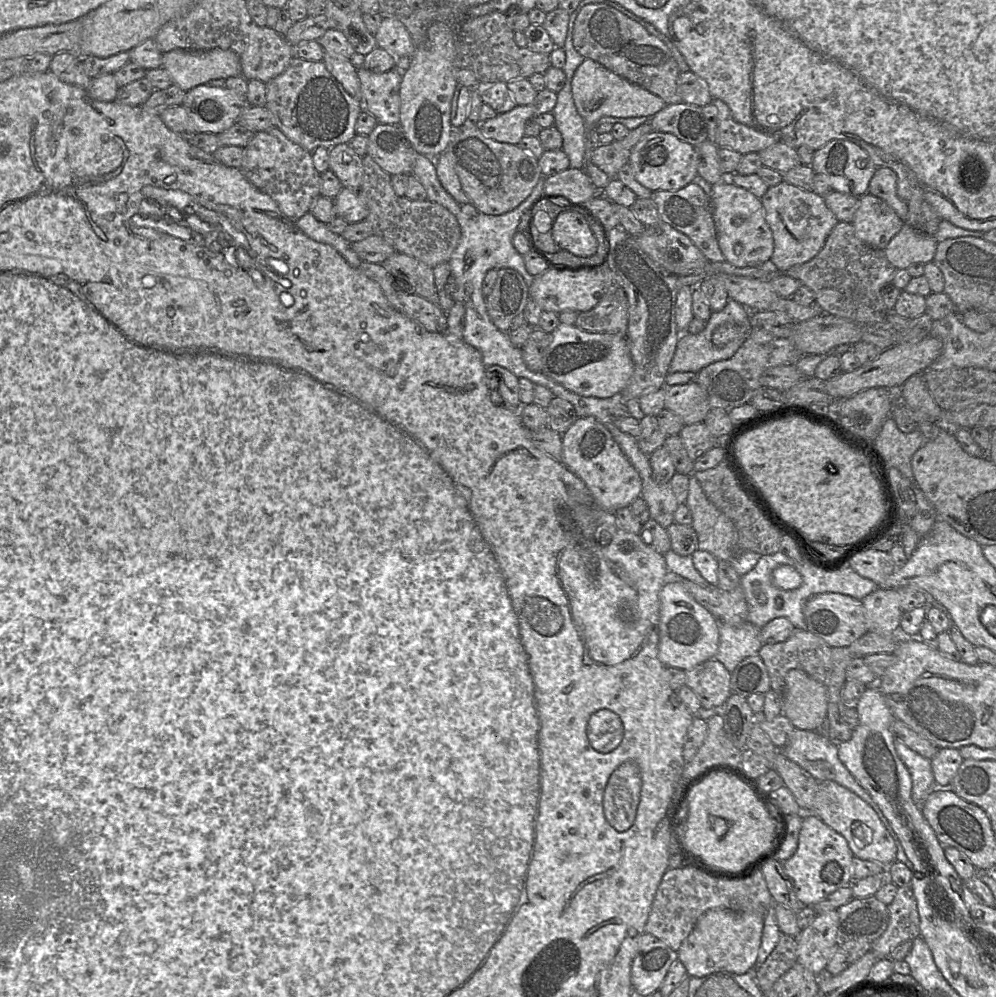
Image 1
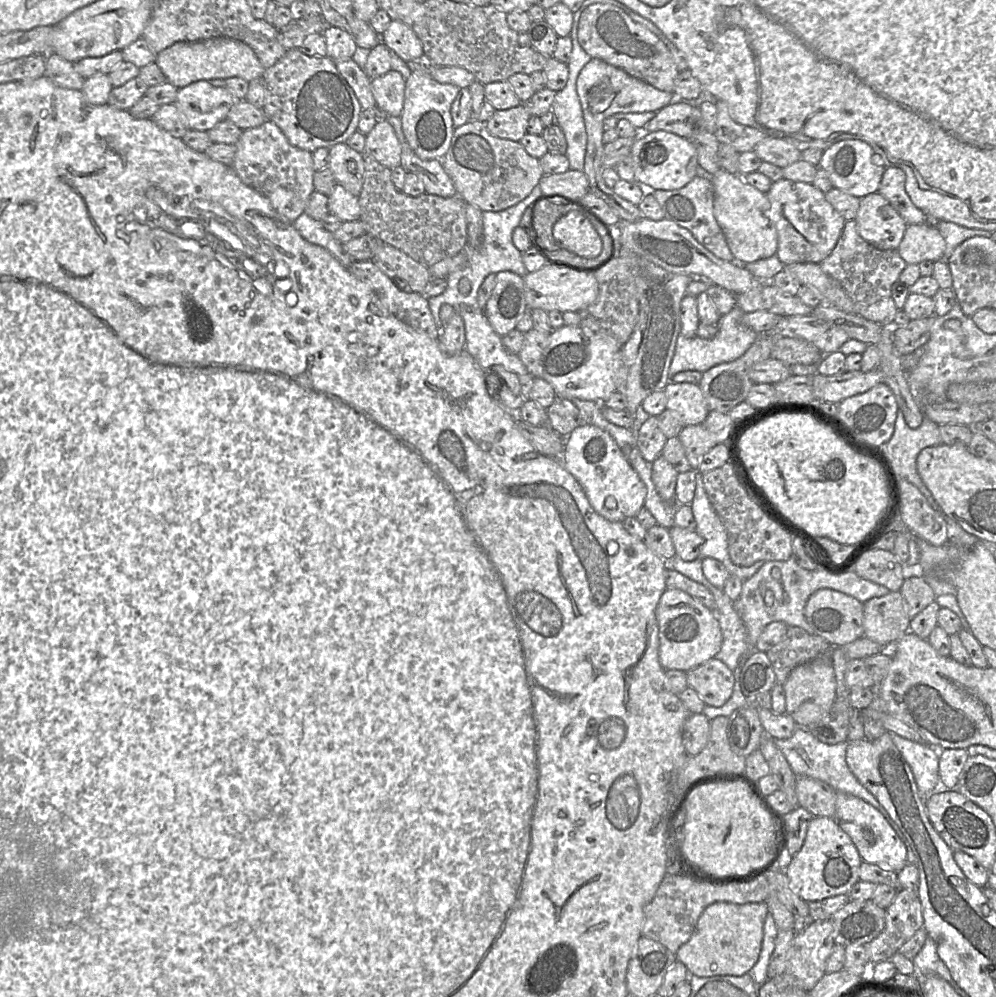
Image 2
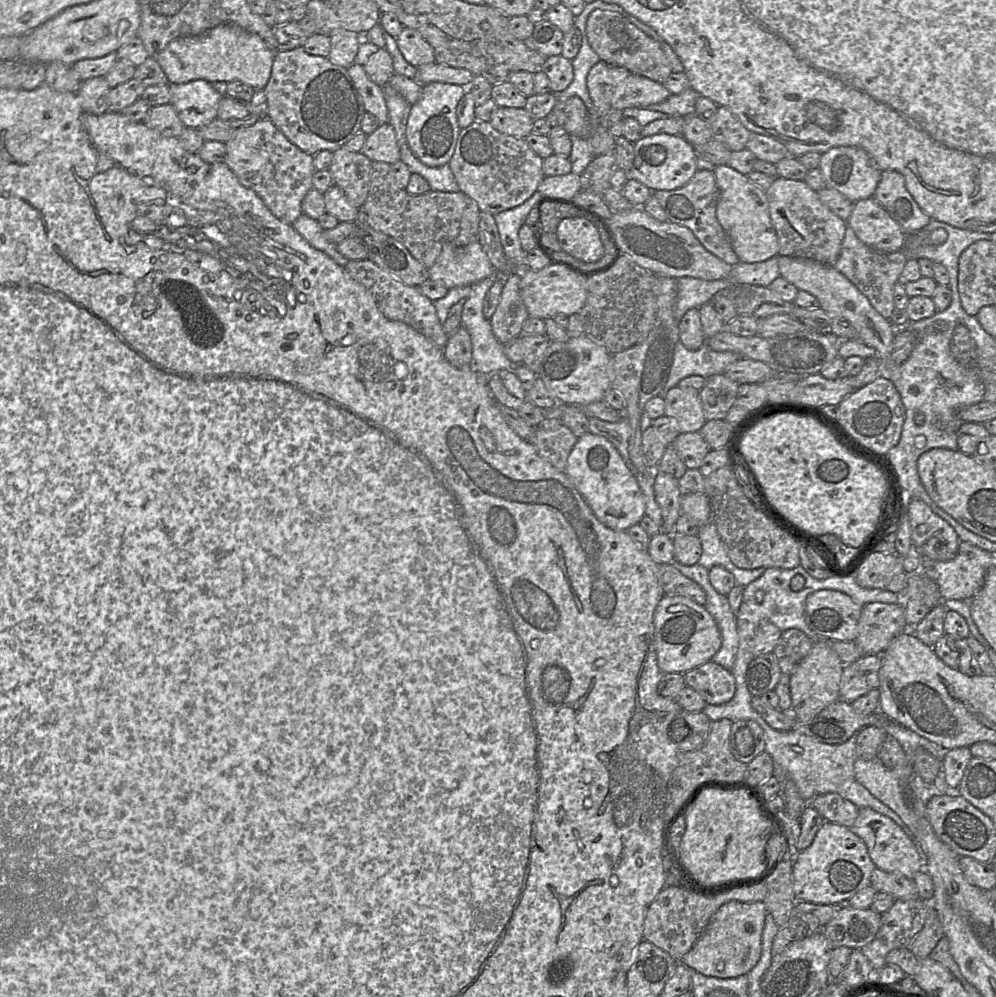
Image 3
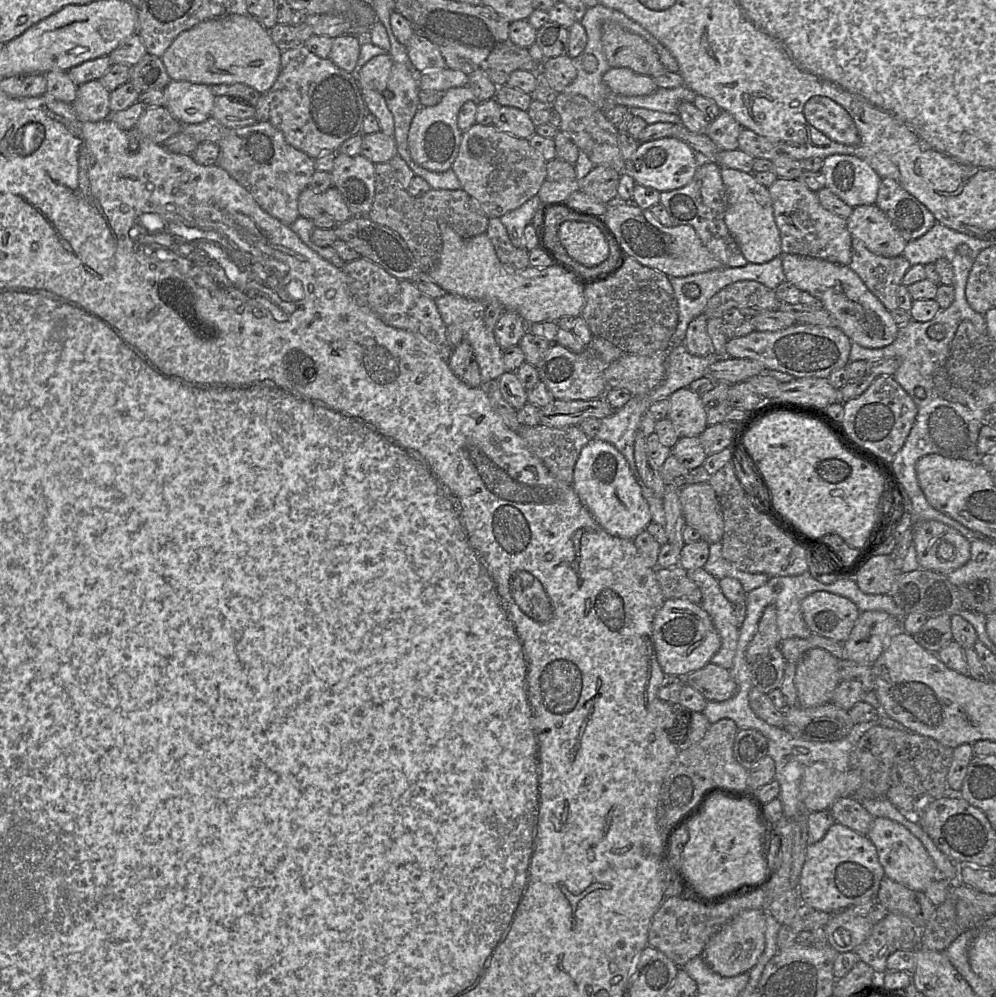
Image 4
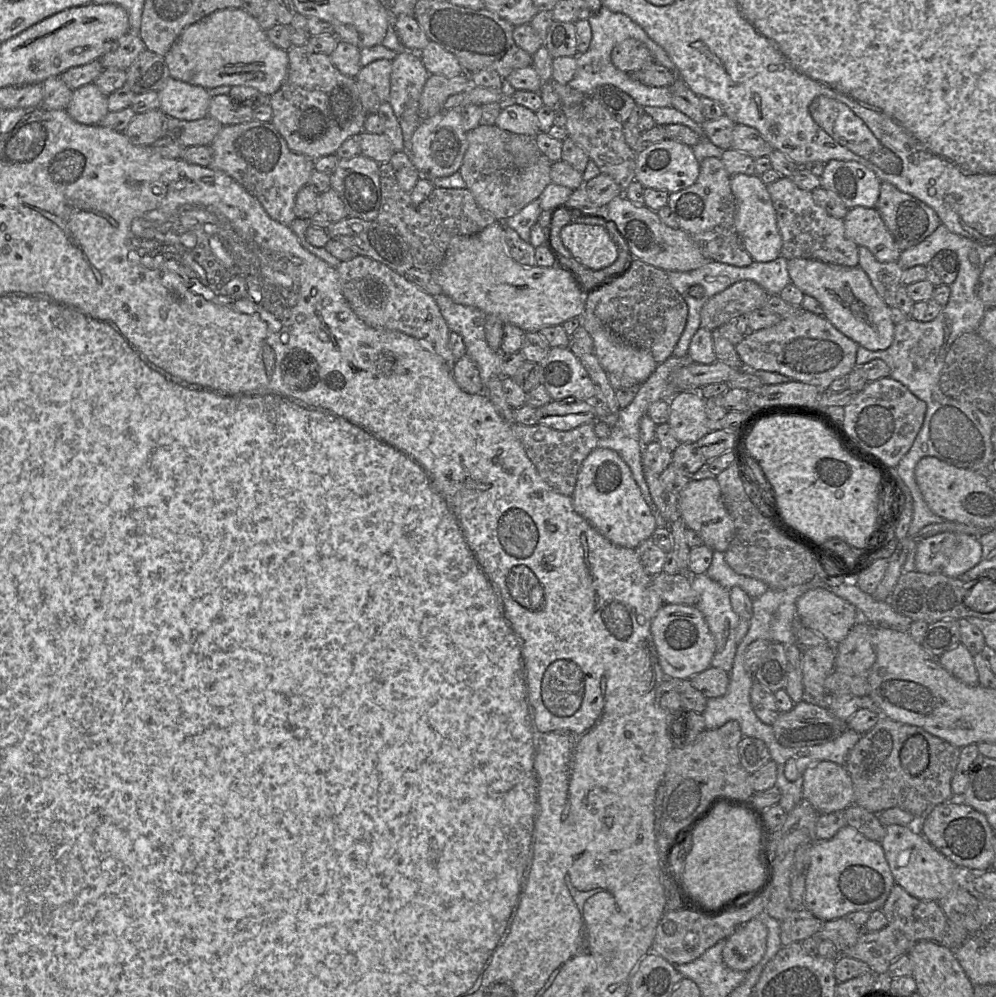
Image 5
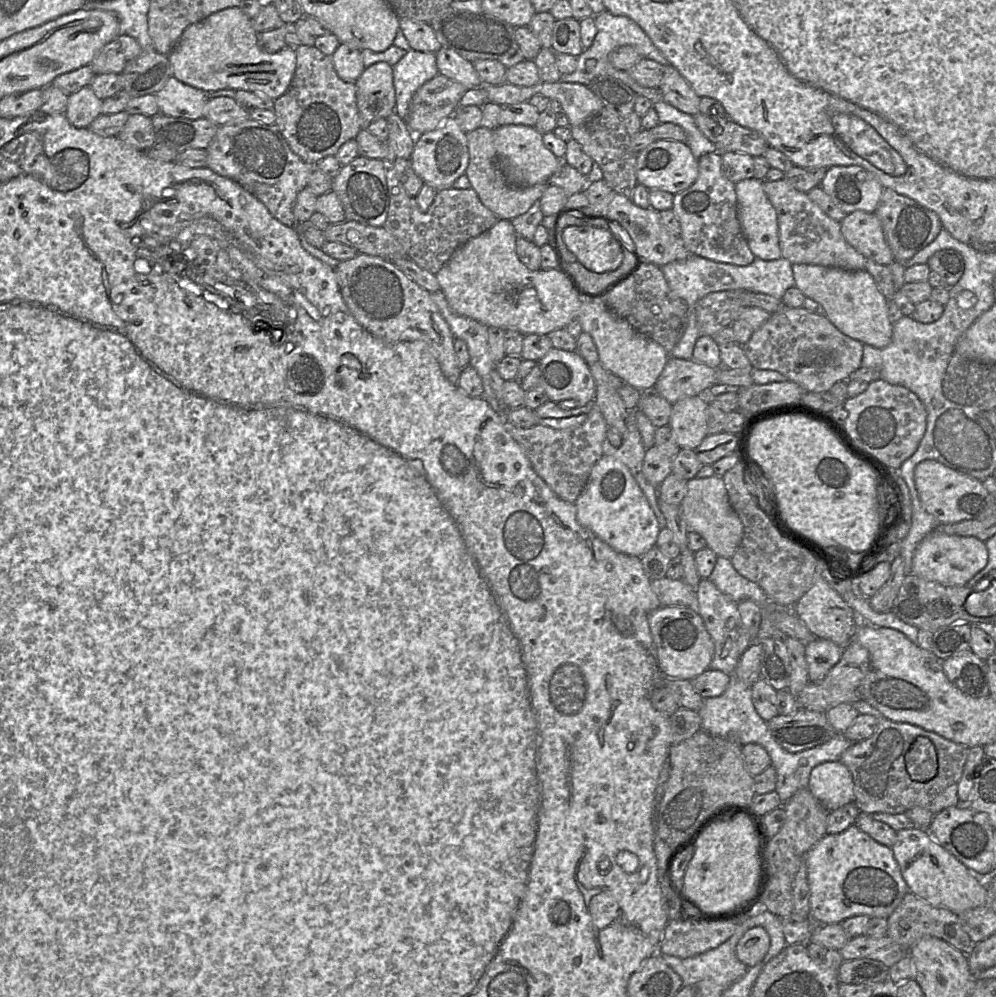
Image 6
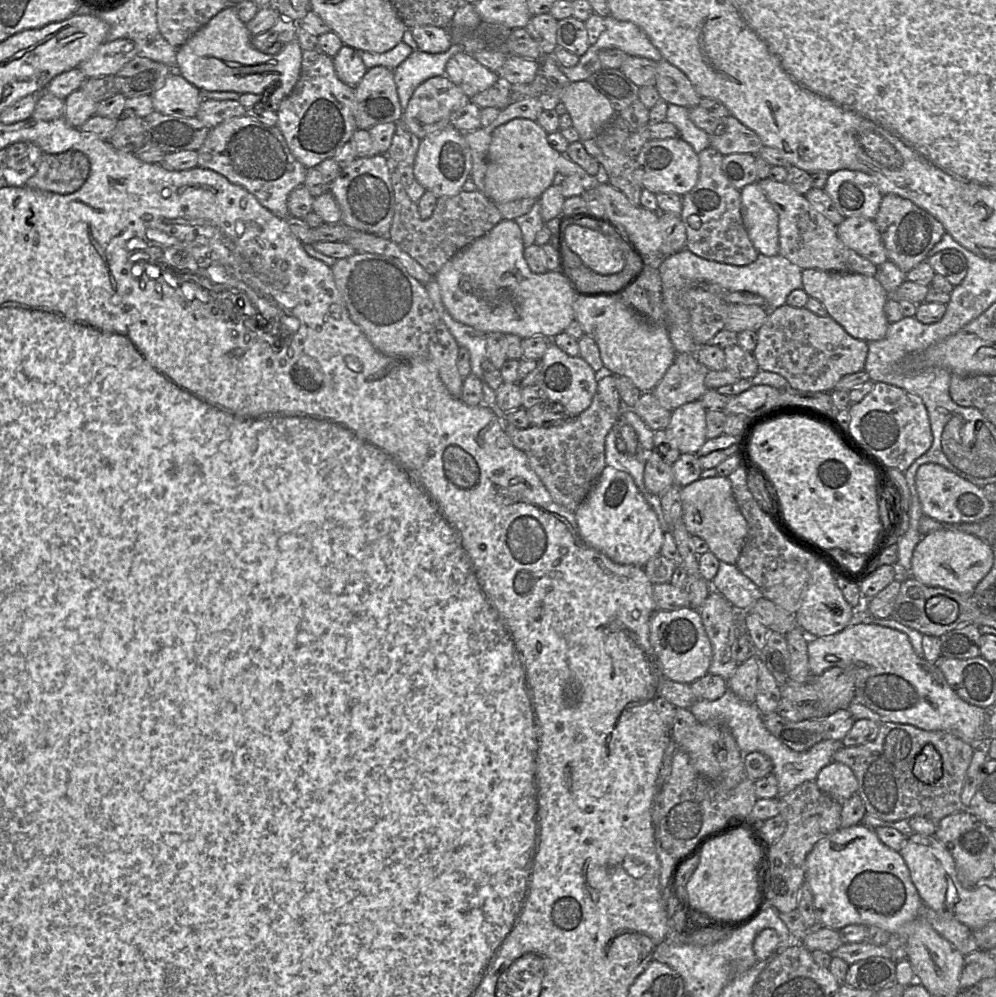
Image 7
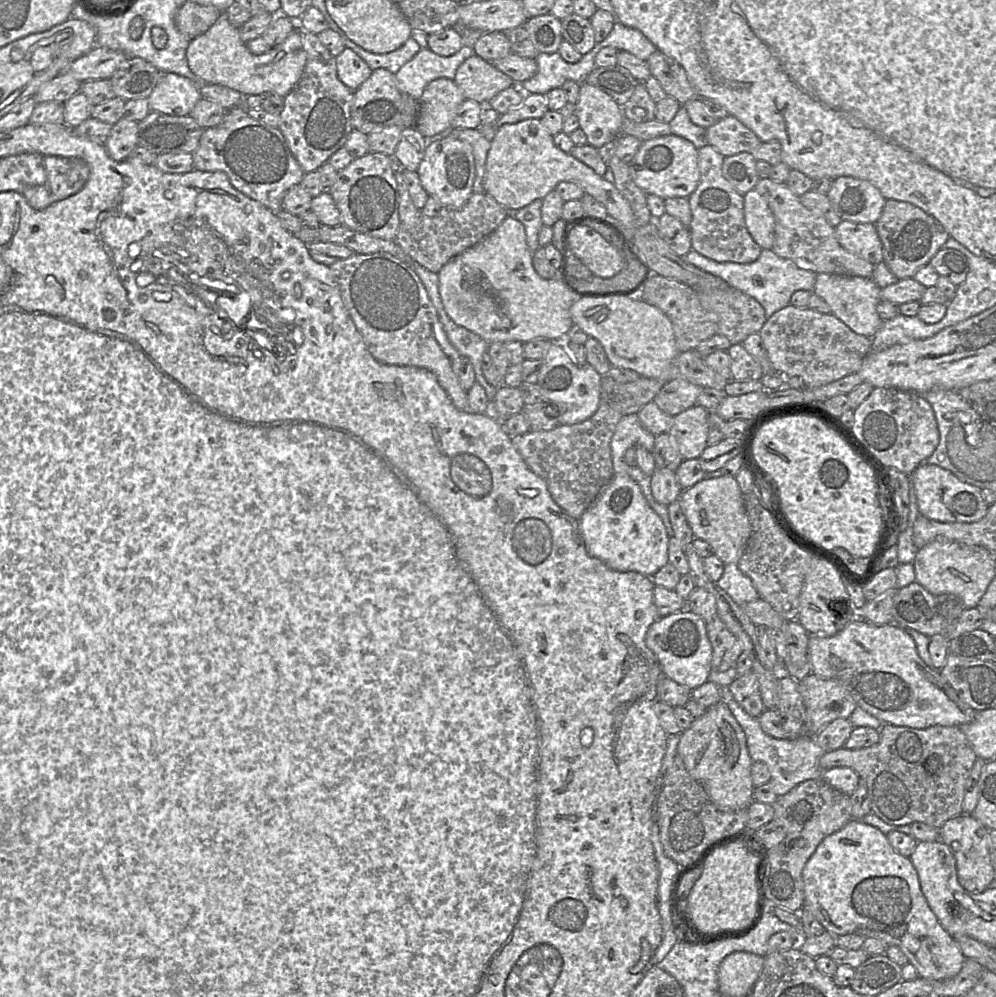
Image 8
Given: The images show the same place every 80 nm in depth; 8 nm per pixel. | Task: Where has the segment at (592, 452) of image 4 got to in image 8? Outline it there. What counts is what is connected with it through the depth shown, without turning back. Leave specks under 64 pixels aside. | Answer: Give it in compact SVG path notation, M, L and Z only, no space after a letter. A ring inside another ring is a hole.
M614 474L579 521L588 553L613 570L635 571L651 577L669 562L670 537L665 525L647 503L640 486L626 474Z

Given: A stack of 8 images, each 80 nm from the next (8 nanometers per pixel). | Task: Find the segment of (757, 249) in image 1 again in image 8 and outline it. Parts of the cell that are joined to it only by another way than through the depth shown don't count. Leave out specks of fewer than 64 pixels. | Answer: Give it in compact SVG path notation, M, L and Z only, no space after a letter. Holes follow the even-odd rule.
M756 189L744 195L744 218L754 241L762 249L772 249L775 231L774 215L766 200Z

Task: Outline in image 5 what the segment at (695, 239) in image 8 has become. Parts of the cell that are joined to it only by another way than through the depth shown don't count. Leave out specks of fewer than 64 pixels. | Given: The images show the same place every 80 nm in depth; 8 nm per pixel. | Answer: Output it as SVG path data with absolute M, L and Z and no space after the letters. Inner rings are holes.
M708 157L700 162L696 182L679 192L670 193L668 207L676 215L679 228L687 232L708 260L737 267L752 264L735 227L736 200L731 190L730 175L721 158Z

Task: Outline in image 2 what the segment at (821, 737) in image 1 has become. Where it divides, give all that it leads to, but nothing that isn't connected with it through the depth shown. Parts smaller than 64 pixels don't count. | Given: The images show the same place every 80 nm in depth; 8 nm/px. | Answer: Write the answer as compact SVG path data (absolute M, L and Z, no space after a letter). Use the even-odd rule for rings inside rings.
M796 727L791 737L787 739L774 739L776 746L784 755L786 761L796 776L805 776L820 780L836 792L842 792L860 798L877 809L889 822L895 831L900 831L897 825L889 817L886 810L878 800L857 780L846 762L846 749L848 741L829 745L815 738L808 729Z

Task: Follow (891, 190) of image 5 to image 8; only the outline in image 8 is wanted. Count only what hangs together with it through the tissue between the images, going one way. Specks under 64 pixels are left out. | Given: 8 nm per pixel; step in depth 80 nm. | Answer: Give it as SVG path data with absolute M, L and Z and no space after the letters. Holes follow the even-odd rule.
M886 199L882 214L875 223L883 245L884 263L898 280L912 278L922 266L943 248L950 235L931 215L906 201Z

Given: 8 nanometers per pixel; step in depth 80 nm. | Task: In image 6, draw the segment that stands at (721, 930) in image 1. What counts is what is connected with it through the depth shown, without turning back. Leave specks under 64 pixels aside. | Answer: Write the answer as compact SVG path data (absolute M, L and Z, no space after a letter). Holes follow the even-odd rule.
M760 926L749 929L739 940L736 947L738 959L747 967L760 963L770 947L770 936Z

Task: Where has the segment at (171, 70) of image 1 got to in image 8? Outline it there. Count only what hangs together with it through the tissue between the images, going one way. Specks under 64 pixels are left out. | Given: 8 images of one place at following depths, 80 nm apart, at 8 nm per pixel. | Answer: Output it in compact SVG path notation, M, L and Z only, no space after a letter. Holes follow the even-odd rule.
M225 11L205 33L192 39L186 49L187 64L198 82L225 86L244 97L273 94L284 98L299 82L307 59L298 29L269 52L252 54L241 40L239 29L228 21Z

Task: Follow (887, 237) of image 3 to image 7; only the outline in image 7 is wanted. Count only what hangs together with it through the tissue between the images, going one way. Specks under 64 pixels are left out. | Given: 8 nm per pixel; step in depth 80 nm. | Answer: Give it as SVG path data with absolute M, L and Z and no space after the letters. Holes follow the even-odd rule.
M849 217L838 225L838 237L849 249L876 266L888 260L881 233L875 223L863 217Z

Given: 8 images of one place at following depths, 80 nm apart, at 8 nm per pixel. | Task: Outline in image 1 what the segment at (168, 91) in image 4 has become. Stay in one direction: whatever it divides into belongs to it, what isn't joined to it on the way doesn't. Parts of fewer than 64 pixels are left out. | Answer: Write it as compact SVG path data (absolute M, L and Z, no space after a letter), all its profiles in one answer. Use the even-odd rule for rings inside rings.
M202 84L186 92L182 105L197 132L218 135L237 122L248 103L245 95L226 87Z

